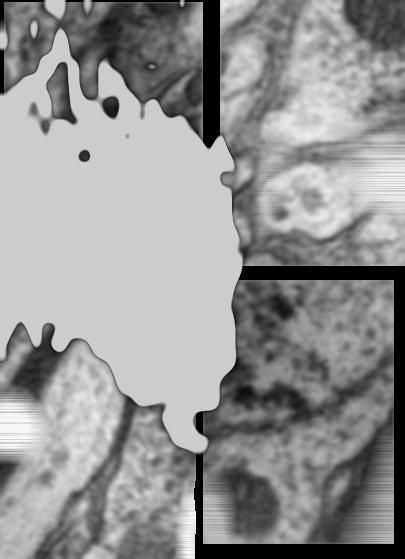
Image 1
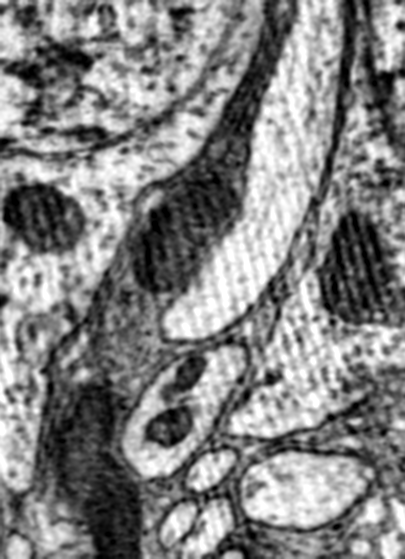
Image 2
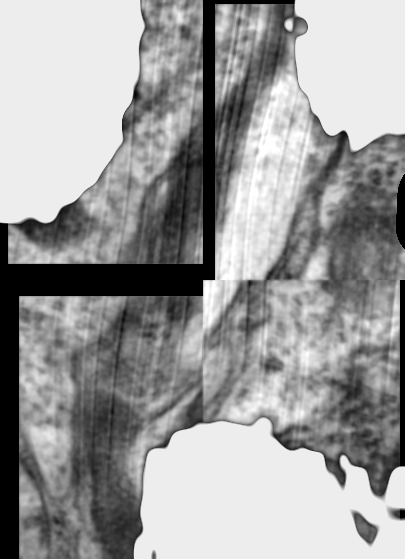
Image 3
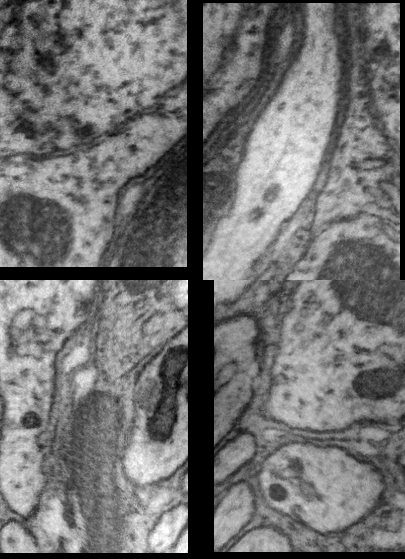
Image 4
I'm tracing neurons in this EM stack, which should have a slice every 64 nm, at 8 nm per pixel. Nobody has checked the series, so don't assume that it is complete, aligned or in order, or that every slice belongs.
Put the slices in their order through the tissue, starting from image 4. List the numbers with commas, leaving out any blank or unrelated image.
4, 1, 2, 3

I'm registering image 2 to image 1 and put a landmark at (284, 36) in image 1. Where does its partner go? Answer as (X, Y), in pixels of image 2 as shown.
(268, 333)

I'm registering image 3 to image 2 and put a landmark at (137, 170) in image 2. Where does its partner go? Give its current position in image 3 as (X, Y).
(146, 165)

